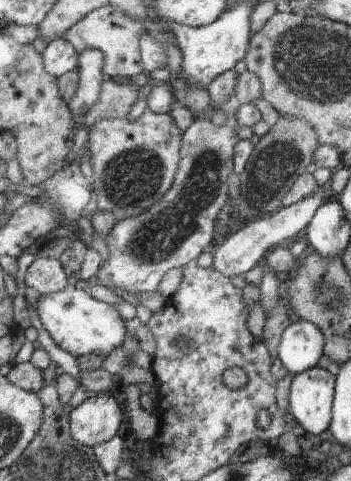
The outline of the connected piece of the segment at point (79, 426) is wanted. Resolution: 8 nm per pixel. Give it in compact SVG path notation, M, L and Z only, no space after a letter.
M105 392L98 393L73 408L68 417L71 436L79 444L93 448L117 435L122 416L116 398Z

